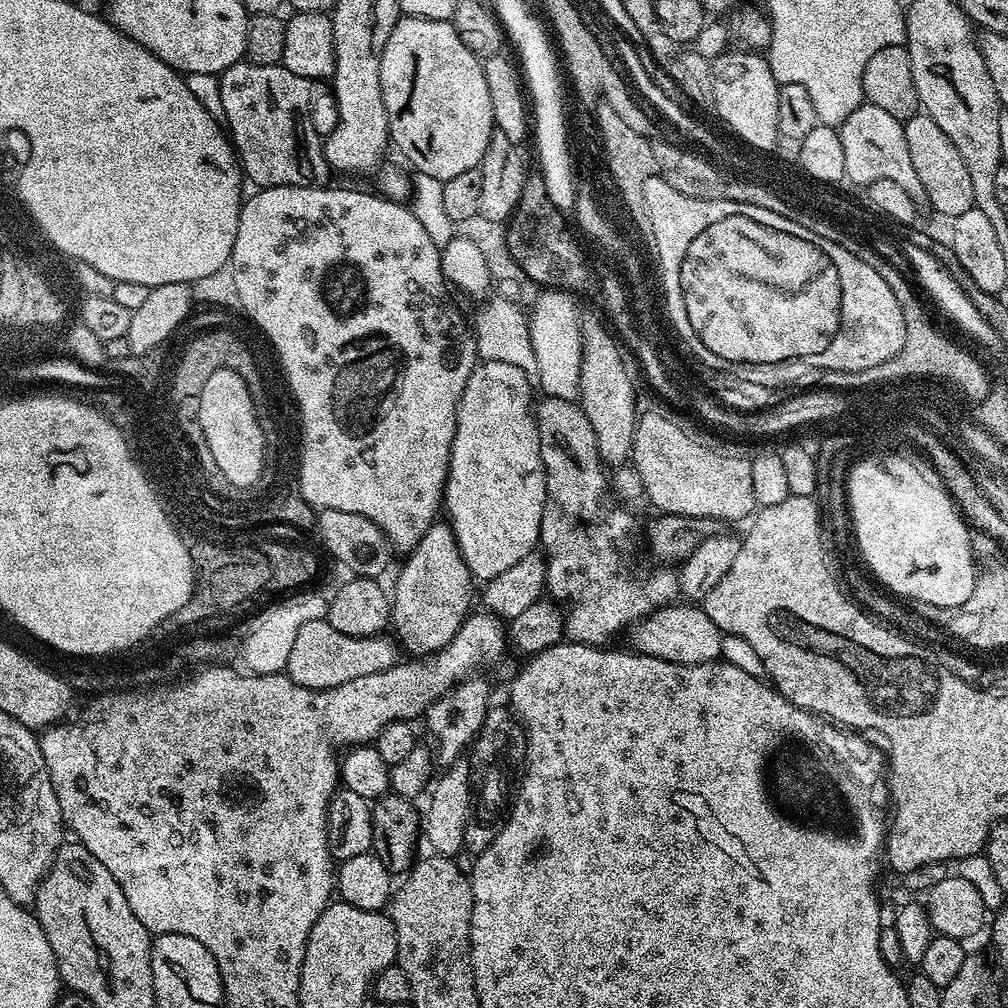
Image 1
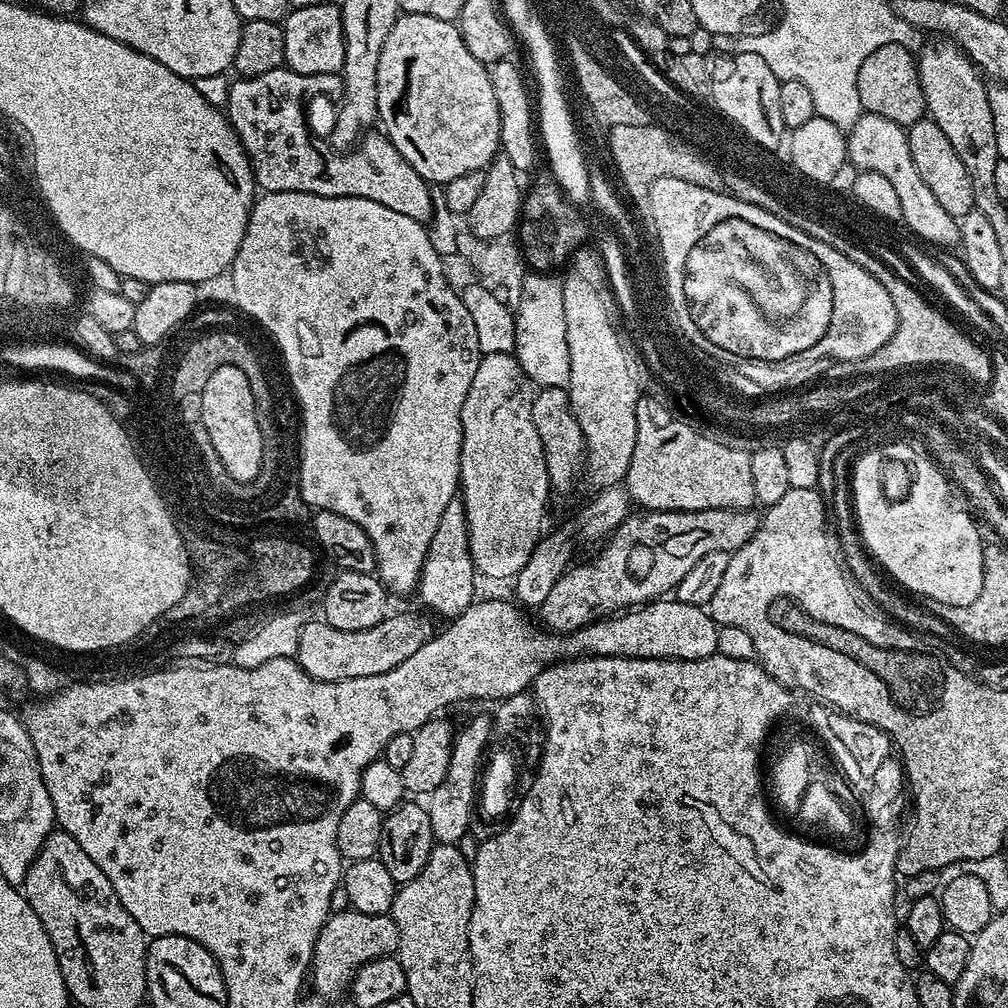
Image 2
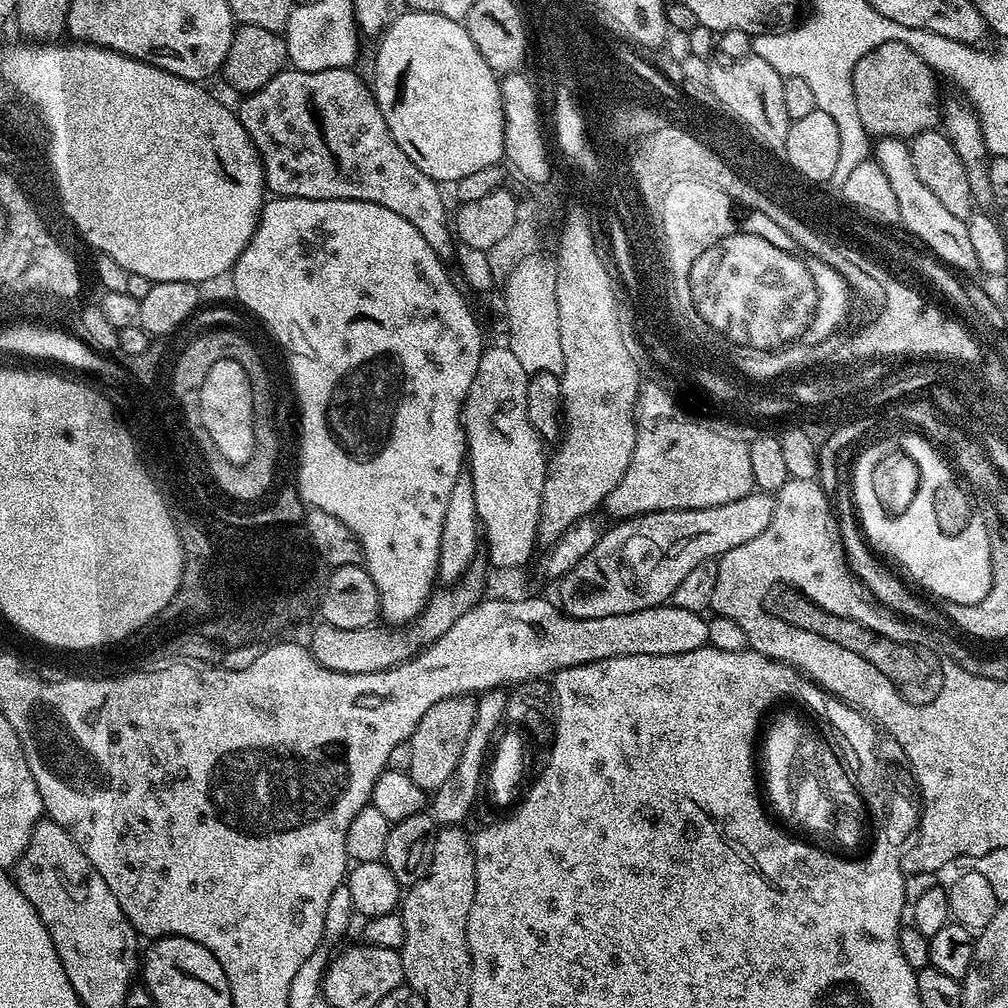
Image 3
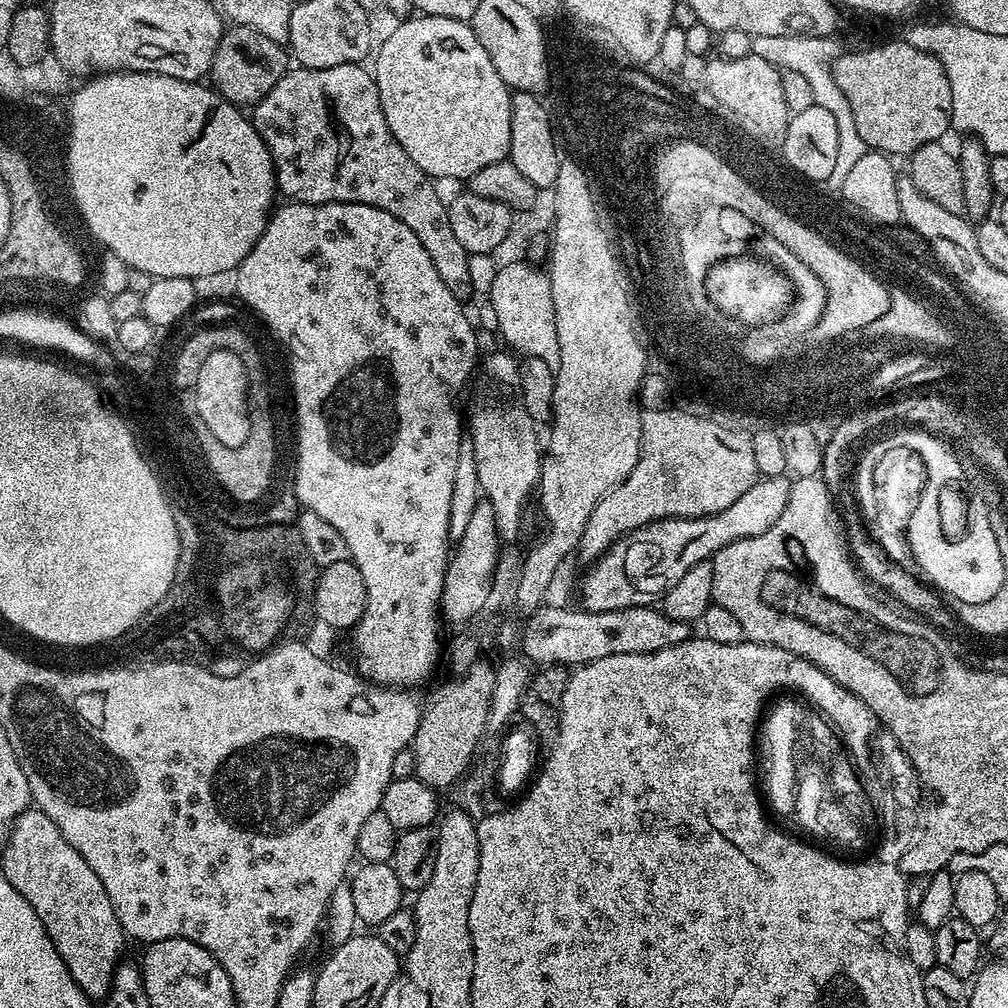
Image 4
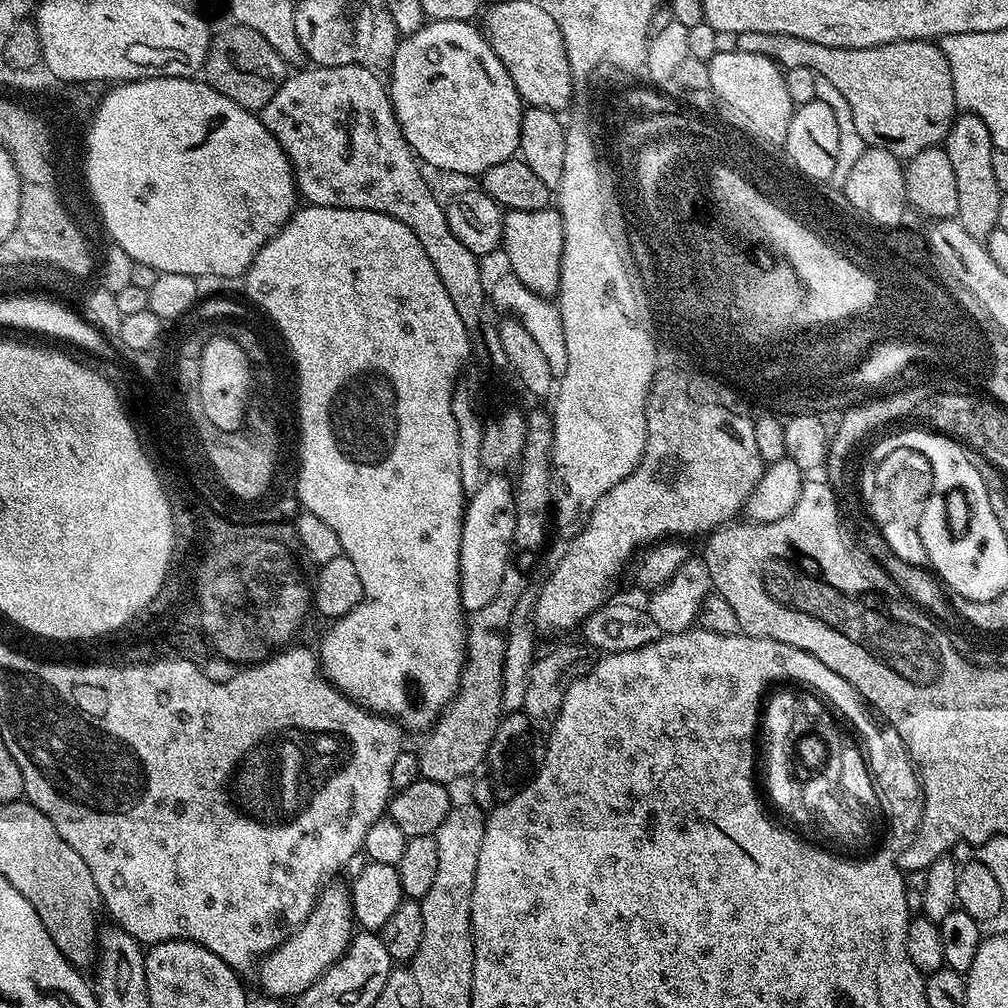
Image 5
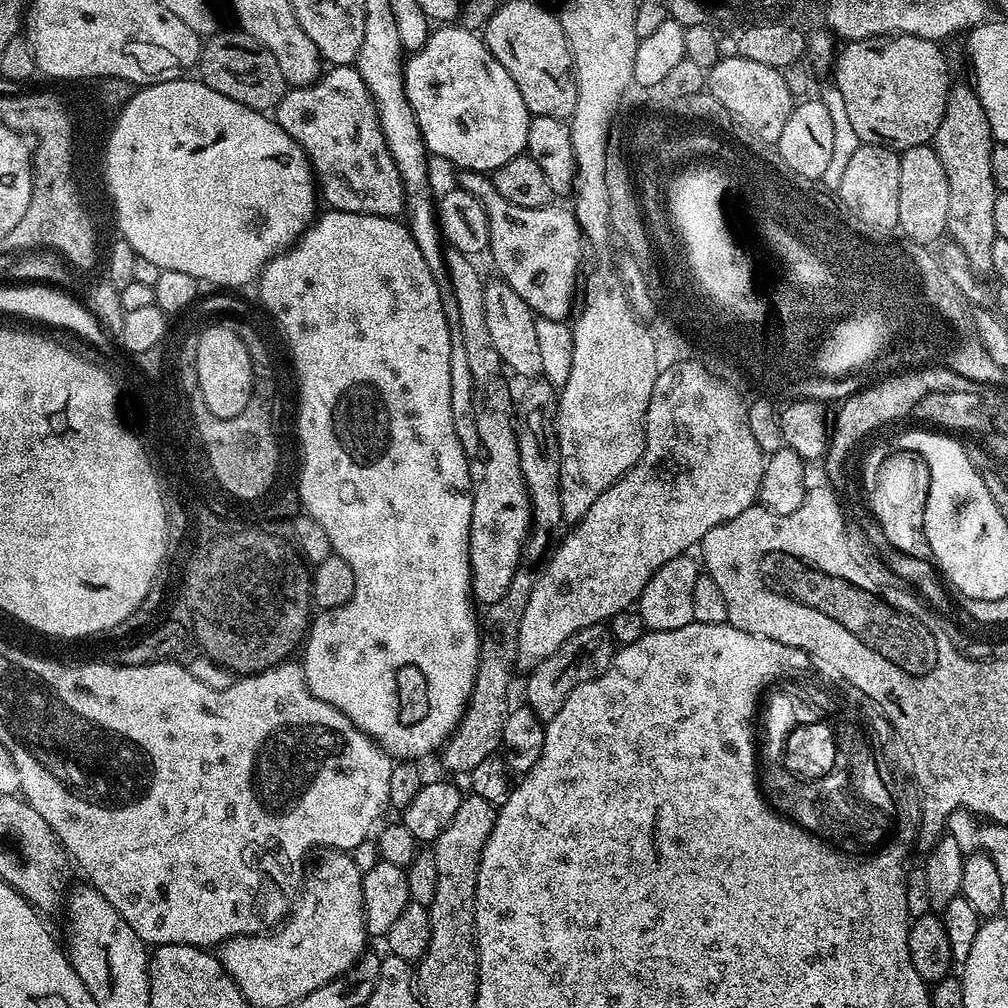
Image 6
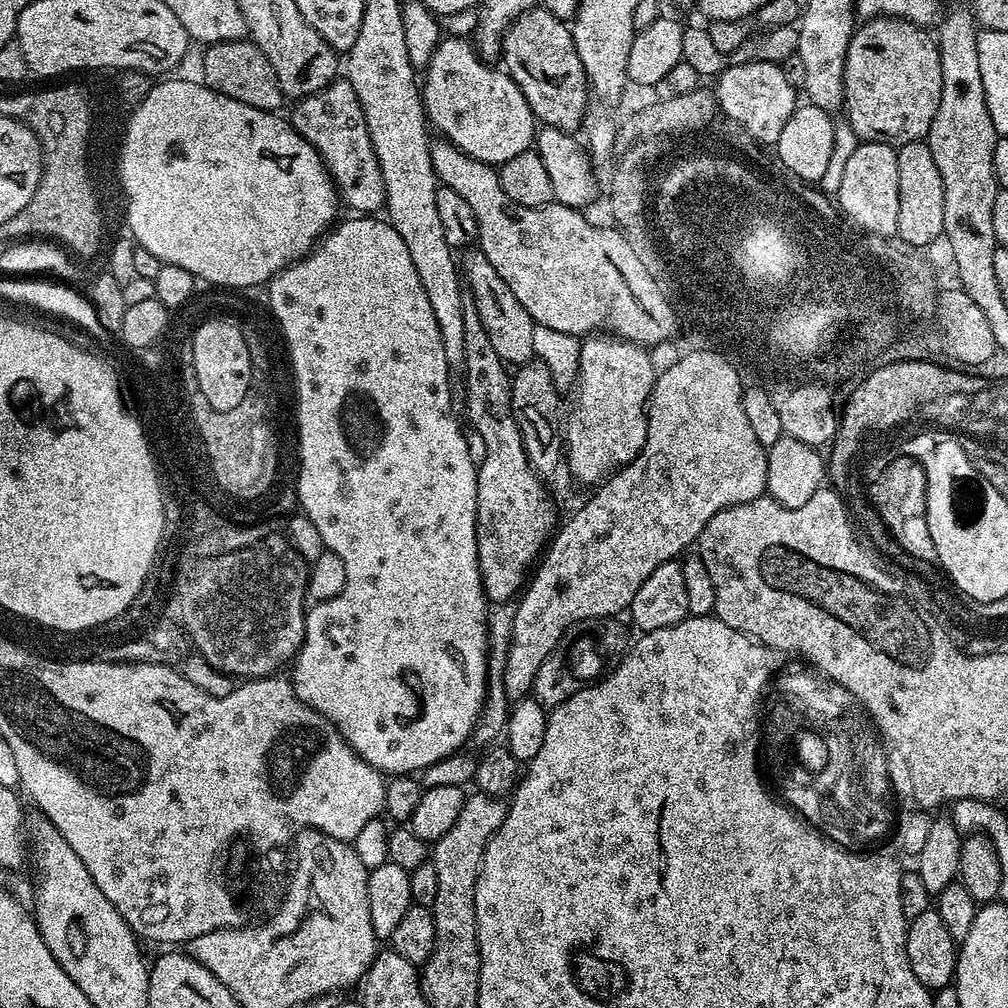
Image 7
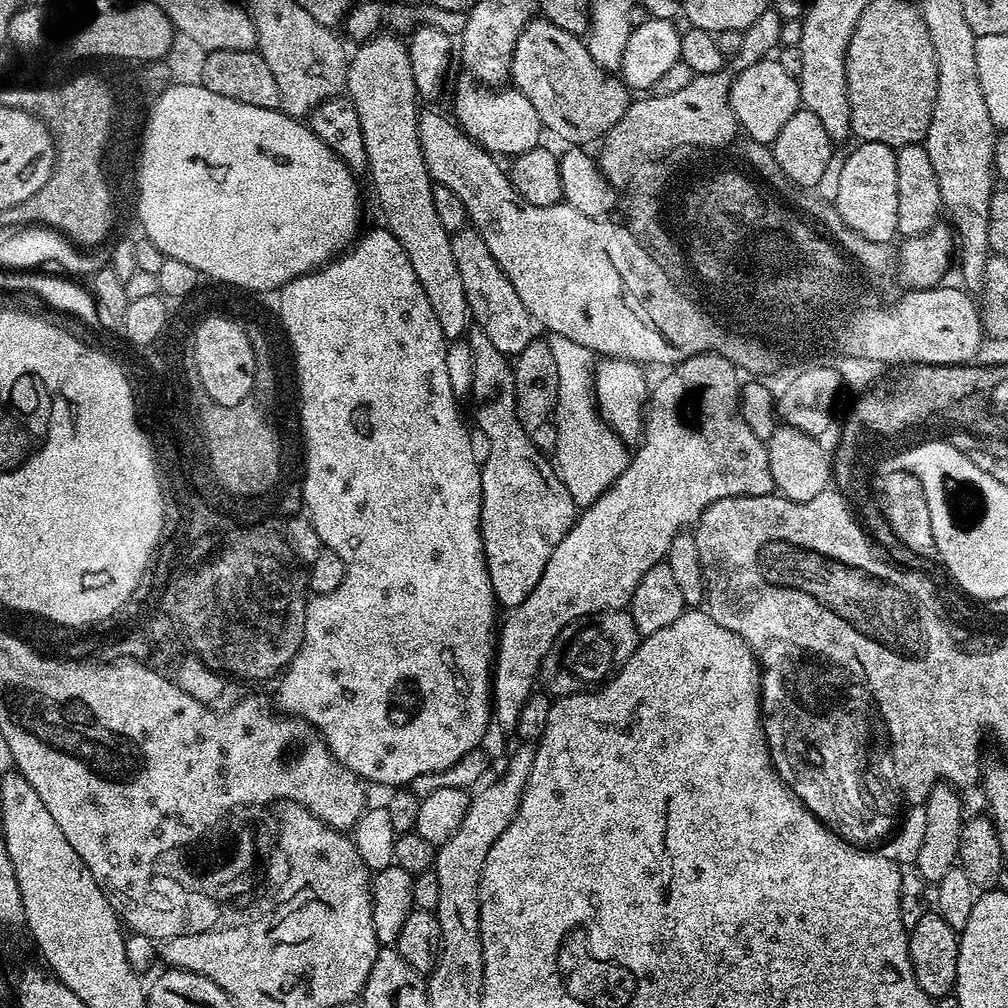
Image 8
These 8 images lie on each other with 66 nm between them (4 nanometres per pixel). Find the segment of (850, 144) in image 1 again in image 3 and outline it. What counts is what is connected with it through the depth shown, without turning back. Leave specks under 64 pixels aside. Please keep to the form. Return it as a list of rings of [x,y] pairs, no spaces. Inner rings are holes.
[[[886,136],[877,139],[874,144],[874,159],[878,166],[890,178],[890,186],[894,189],[894,198],[898,198],[898,214],[900,224],[915,237],[925,249],[943,265],[957,273],[980,272],[978,258],[974,258],[974,250],[970,243],[968,221],[950,214],[946,206],[936,197],[920,179],[914,170],[914,162],[910,158],[910,144],[907,139],[898,136]]]

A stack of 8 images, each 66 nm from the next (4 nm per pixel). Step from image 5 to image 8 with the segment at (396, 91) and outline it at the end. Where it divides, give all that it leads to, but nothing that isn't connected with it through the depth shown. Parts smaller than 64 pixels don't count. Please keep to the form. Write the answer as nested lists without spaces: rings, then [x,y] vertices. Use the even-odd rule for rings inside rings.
[[[471,78],[463,79],[456,84],[454,119],[475,144],[481,144],[487,152],[500,158],[515,158],[526,154],[526,150],[541,147],[542,125],[538,118],[538,110],[530,106],[530,98],[526,98],[512,86],[493,91],[496,93],[491,96],[488,93],[491,91],[485,90],[477,81]]]

